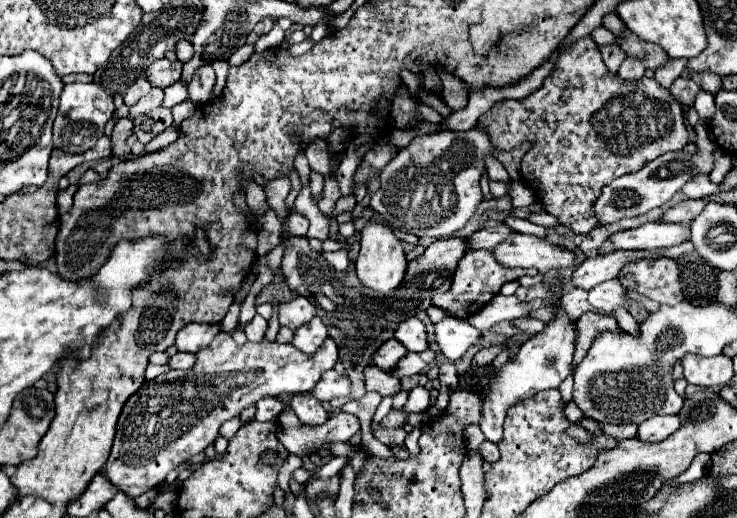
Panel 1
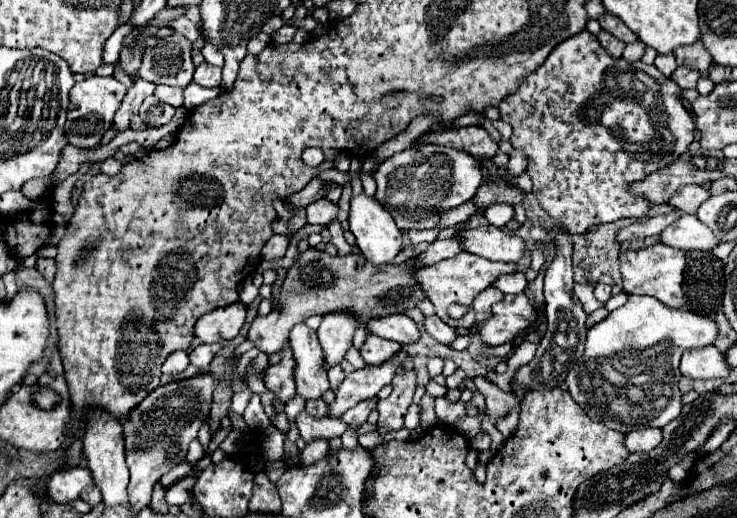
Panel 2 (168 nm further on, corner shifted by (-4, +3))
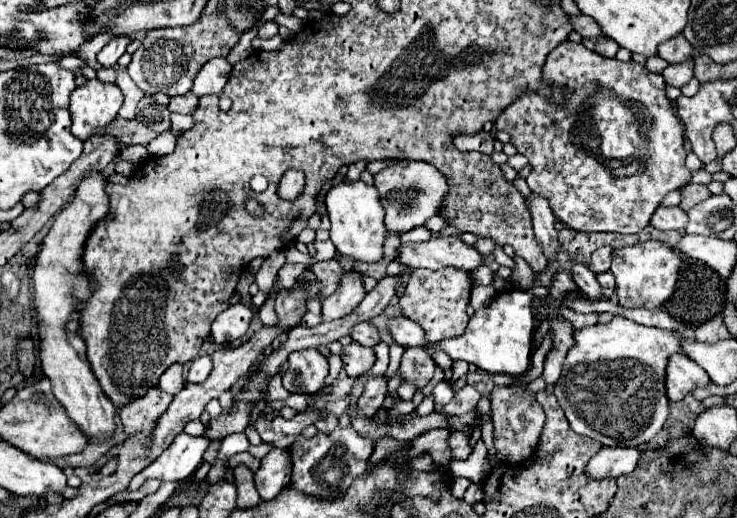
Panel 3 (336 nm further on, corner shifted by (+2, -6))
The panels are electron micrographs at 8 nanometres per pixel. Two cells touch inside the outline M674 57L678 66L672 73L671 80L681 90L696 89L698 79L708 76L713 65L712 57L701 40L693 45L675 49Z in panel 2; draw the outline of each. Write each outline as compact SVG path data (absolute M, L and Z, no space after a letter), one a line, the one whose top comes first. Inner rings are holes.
M701 40L693 45L675 49L674 57L678 66L694 69L702 76L708 76L711 65L713 65L712 57L704 48Z
M677 66L674 73L671 75L671 80L675 82L679 89L696 89L698 79L702 77L702 74L699 74L694 69L683 68L683 66Z

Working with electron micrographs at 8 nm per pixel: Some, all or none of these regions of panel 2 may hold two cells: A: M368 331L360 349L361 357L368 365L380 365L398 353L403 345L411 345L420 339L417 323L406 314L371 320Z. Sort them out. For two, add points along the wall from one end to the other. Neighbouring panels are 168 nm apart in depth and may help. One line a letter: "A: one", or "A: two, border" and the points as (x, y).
A: two, border (369, 333), (394, 340), (401, 346)

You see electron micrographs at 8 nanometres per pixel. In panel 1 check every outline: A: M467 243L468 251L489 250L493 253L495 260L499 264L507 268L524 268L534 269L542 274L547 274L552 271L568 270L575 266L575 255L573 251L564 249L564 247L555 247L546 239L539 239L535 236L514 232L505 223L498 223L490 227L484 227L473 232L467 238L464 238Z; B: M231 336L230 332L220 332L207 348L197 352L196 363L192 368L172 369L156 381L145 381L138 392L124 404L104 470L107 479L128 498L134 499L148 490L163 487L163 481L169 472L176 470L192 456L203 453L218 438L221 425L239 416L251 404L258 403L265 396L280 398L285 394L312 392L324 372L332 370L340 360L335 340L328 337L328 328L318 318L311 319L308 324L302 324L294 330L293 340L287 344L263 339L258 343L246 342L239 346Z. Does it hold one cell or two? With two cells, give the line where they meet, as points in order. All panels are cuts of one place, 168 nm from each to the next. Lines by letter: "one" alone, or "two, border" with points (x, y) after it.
A: two, border (514, 234), (503, 239), (490, 251)
B: two, border (327, 336), (320, 346), (310, 354), (300, 351), (289, 343)

